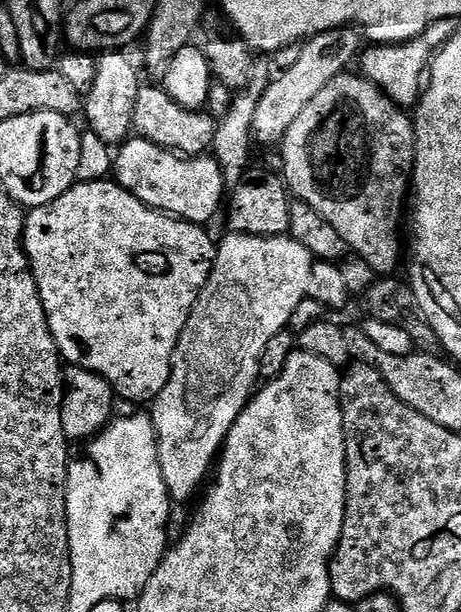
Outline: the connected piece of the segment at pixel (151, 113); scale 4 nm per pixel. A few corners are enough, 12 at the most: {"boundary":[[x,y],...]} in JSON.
{"boundary":[[141,85],[132,129],[185,156],[204,156],[217,119]]}

